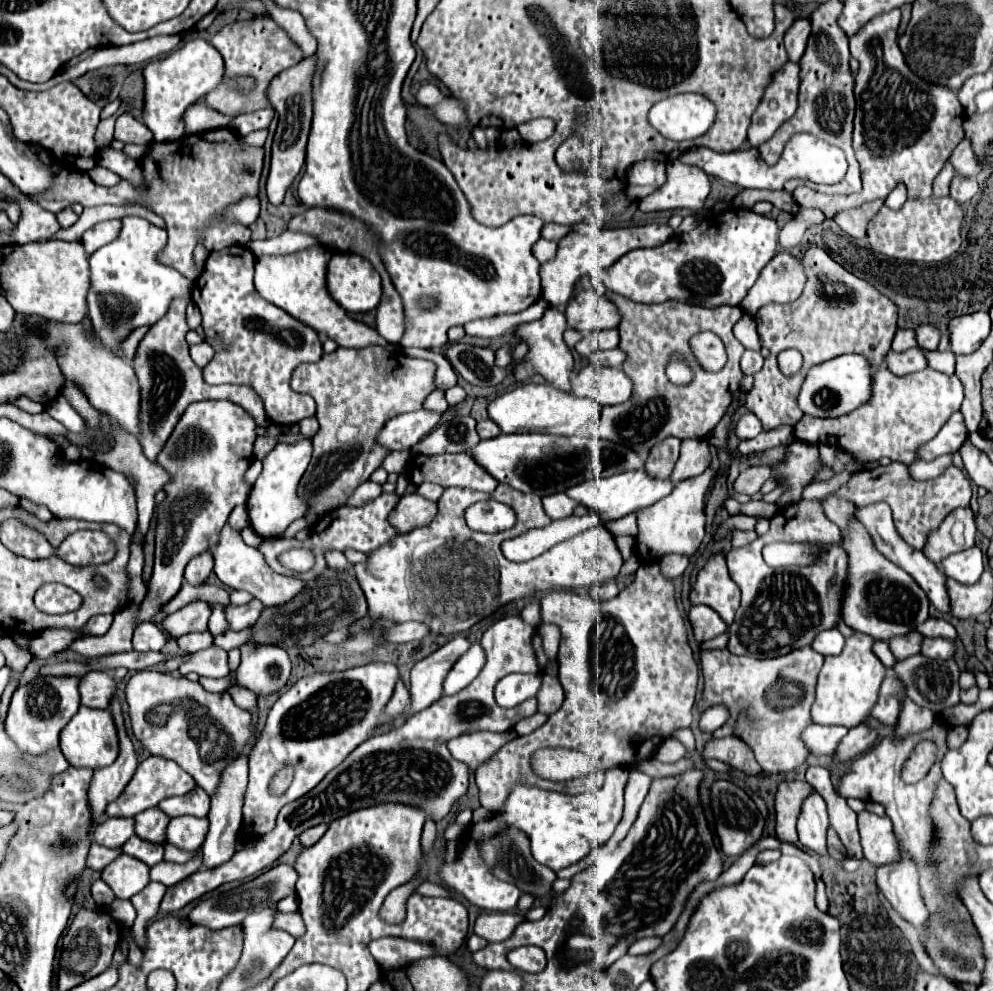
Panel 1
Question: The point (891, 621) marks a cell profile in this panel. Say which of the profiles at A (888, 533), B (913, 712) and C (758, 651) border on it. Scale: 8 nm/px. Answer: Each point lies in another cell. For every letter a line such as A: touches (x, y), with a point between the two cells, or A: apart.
A: touches (892, 561)
B: apart
C: touches (849, 573)

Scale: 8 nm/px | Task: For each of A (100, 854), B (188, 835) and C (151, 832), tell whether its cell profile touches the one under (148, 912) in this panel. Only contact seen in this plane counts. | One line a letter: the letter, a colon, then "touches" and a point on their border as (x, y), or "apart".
A: apart
B: apart
C: apart

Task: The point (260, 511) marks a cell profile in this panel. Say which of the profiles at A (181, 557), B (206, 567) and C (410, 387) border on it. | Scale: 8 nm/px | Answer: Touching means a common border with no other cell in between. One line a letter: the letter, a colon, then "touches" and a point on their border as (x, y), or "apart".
A: touches (248, 495)
B: apart
C: touches (301, 478)

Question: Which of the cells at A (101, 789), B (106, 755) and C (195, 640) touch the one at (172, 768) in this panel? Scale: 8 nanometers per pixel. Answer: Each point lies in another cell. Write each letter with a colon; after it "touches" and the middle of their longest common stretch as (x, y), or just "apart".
A: touches (122, 791)
B: apart
C: apart

